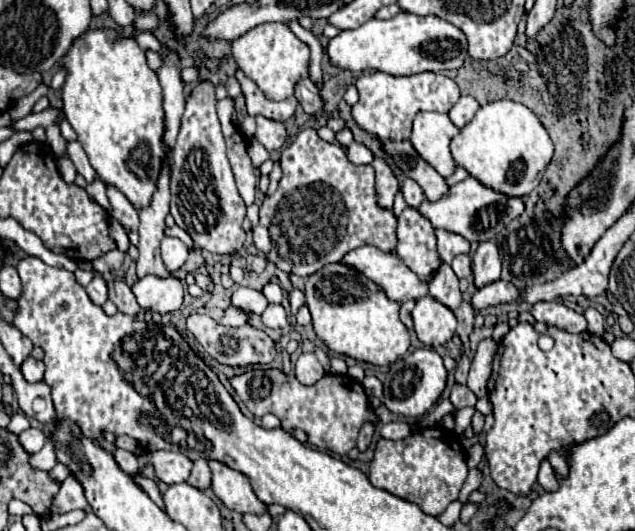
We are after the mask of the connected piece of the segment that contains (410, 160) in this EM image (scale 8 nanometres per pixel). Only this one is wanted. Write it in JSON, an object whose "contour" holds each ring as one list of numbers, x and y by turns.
{"contour":[[380,140,386,156,394,160,394,166,402,170,404,176,416,180,428,200,438,200,446,190,444,178,420,158,420,154,414,150,410,140,404,142,392,142,392,140]]}

